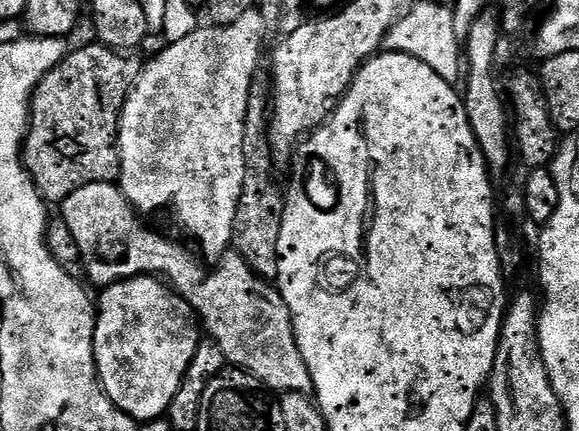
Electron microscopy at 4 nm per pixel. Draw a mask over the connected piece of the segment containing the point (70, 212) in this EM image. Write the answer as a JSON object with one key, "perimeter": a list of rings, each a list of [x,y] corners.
{"perimeter":[[[95,181],[86,187],[78,187],[78,191],[74,191],[62,202],[62,209],[66,227],[70,227],[74,239],[78,242],[80,256],[86,262],[87,280],[92,280],[94,284],[100,285],[99,287],[107,287],[128,277],[159,275],[167,279],[171,288],[186,298],[192,310],[198,314],[203,332],[222,347],[222,355],[229,366],[254,374],[265,387],[280,395],[312,393],[310,371],[302,359],[302,351],[298,351],[290,307],[286,307],[275,284],[259,277],[239,253],[229,251],[223,254],[215,262],[216,270],[207,273],[203,263],[190,250],[183,249],[178,242],[171,241],[170,238],[155,233],[150,226],[144,225],[145,218],[128,202],[119,184],[111,181]]]}

